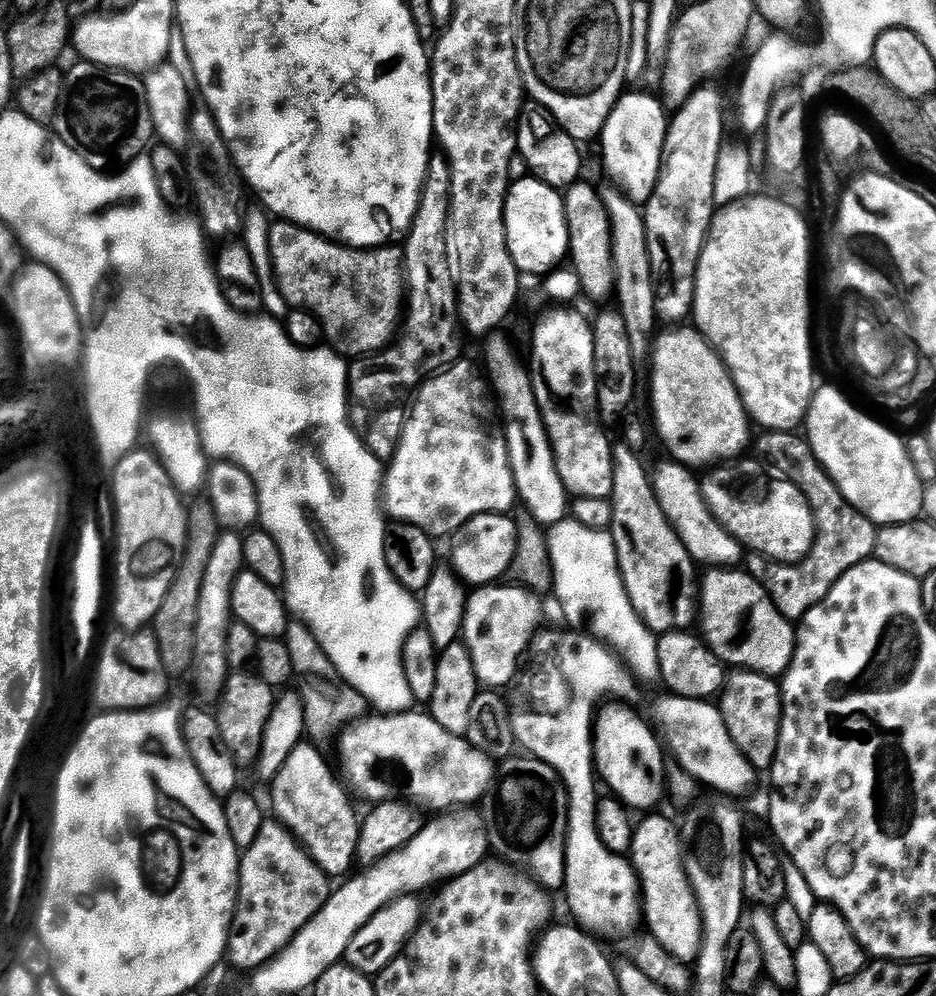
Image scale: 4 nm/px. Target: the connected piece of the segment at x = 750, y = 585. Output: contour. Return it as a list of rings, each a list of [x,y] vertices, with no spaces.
[[[717,567],[698,588],[698,627],[716,659],[736,670],[783,677],[796,649],[796,628],[776,610],[765,585],[744,570]]]

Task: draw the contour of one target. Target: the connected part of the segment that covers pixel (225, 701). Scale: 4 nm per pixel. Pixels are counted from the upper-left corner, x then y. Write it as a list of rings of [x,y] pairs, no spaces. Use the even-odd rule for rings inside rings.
[[[248,670],[233,671],[224,684],[224,691],[218,700],[220,736],[240,766],[255,765],[259,761],[260,753],[264,750],[264,735],[268,723],[272,720],[272,709],[278,704],[278,696],[272,693],[275,692],[273,685],[267,684],[263,676],[251,676],[250,673]]]

